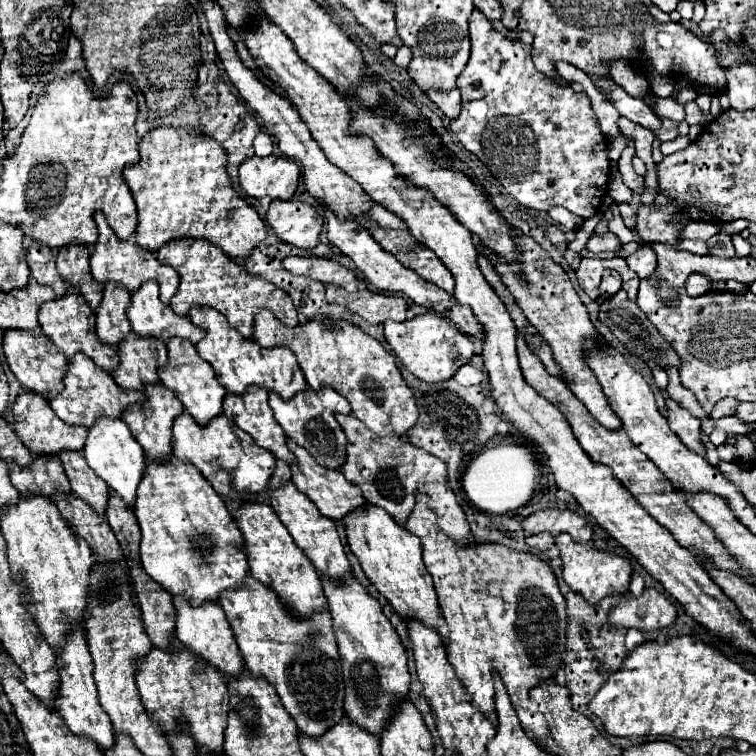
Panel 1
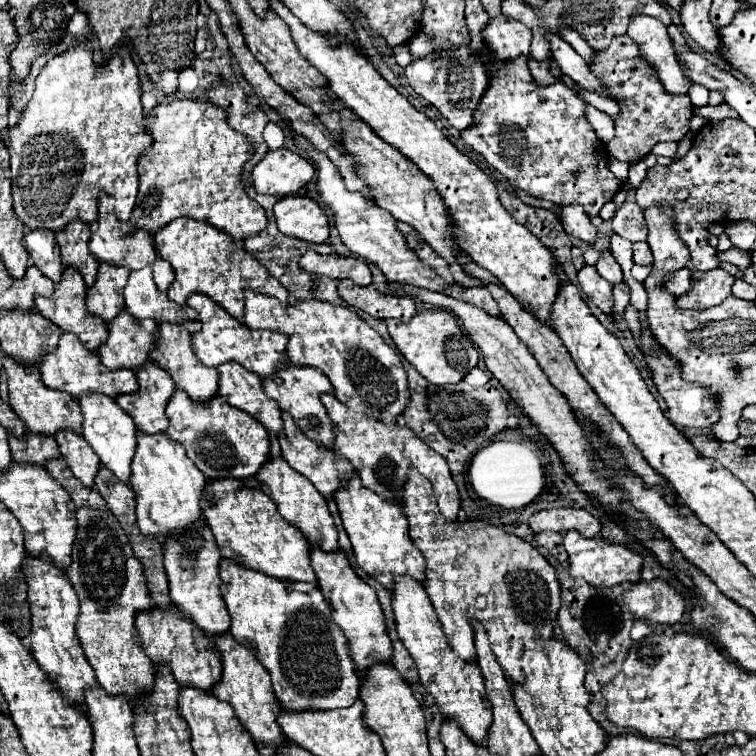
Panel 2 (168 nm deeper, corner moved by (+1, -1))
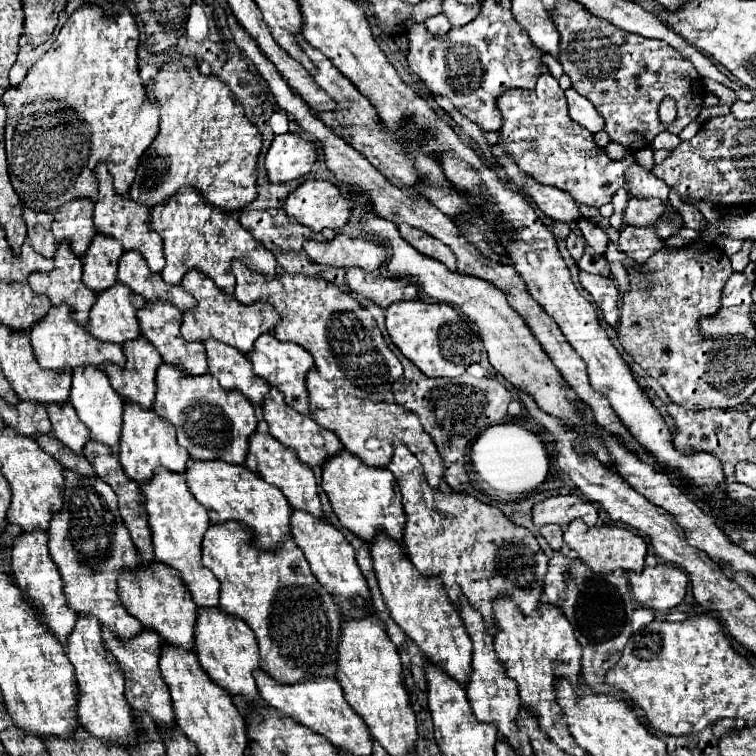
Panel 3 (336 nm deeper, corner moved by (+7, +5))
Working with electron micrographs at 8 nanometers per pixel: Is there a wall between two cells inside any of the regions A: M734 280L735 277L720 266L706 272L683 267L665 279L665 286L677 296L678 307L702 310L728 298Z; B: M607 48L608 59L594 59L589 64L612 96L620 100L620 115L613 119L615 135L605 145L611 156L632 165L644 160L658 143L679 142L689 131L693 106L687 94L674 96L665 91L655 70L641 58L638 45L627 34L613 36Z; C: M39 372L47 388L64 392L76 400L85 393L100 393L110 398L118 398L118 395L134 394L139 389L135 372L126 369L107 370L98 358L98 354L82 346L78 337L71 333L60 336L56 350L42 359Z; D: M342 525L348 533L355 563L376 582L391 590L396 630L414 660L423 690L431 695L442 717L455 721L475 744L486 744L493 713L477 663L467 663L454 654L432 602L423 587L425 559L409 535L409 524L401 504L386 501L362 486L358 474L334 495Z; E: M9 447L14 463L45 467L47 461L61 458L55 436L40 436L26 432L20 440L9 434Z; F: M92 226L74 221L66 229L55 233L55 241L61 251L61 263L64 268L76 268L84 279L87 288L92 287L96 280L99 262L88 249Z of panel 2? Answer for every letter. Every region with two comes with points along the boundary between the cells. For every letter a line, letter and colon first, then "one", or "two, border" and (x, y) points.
A: two, border (692, 271), (691, 286), (684, 294), (677, 297)
B: one
C: one
D: two, border (422, 584), (408, 575), (401, 575), (394, 581), (391, 589)
E: one
F: one

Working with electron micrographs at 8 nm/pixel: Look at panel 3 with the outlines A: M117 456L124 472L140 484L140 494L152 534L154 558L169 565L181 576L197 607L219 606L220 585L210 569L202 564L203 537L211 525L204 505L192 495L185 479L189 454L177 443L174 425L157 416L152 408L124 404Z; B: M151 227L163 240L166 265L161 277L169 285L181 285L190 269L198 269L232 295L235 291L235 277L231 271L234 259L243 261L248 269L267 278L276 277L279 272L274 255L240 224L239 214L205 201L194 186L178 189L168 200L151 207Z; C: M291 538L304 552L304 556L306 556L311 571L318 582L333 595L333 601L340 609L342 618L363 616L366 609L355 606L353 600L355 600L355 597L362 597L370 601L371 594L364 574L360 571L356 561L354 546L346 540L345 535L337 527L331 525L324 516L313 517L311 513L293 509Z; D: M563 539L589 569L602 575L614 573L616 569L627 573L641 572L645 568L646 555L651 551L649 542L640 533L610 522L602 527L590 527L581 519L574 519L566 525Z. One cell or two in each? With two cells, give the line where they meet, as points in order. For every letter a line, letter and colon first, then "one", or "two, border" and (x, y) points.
A: two, border (184, 474), (170, 471), (164, 467), (158, 467), (148, 481), (140, 484)
B: one
C: one
D: one

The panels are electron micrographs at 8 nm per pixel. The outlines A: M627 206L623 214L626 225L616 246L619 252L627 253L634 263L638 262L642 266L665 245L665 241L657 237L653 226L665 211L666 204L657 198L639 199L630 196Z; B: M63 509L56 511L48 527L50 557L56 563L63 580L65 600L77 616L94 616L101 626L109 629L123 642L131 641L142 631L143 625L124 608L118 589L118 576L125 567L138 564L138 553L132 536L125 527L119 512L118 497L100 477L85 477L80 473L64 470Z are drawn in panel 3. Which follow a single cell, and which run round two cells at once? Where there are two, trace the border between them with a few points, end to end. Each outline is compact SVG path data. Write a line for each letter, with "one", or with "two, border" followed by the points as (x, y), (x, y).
A: two, border (626, 225), (633, 227), (653, 225)
B: one

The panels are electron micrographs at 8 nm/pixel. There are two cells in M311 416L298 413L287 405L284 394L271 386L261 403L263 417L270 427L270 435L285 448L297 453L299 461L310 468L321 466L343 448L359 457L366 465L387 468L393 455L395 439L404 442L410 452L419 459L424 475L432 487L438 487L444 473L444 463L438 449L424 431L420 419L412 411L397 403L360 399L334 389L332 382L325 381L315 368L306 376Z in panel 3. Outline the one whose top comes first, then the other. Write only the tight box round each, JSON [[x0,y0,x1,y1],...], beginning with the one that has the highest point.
[[306,368,445,486],[261,387,343,468]]

